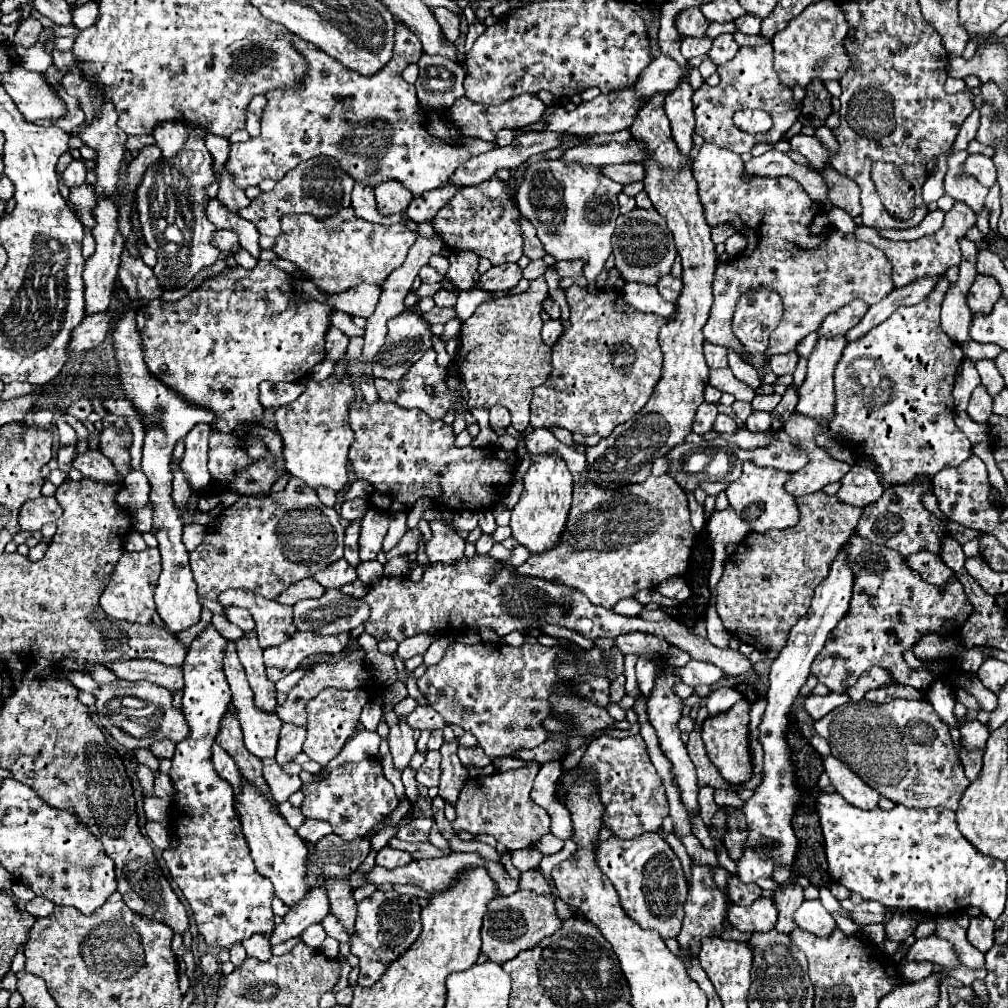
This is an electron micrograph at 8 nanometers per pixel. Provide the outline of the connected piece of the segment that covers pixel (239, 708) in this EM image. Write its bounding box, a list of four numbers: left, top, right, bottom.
[224,641,282,759]

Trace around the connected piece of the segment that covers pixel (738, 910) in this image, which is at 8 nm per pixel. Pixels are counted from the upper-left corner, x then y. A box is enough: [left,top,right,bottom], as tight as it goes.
[726,897,778,933]

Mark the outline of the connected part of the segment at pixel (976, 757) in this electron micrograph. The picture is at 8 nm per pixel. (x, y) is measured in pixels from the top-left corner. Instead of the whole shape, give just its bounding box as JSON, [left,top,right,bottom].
[958,745,984,781]

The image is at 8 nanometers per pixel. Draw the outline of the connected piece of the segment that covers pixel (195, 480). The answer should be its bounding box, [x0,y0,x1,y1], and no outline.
[180,423,212,493]

